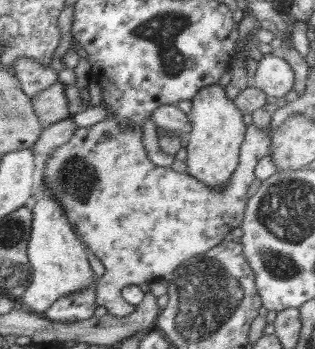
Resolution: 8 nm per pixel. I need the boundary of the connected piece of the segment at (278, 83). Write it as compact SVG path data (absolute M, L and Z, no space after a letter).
M279 53L265 54L255 72L255 88L277 100L293 91L295 74Z

